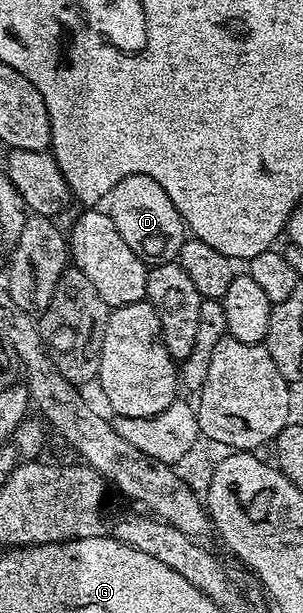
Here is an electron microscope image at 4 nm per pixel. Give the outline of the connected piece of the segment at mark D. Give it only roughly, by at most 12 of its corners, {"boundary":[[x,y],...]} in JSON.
{"boundary":[[152,176],[110,193],[124,244],[150,266],[175,261],[186,221]]}

